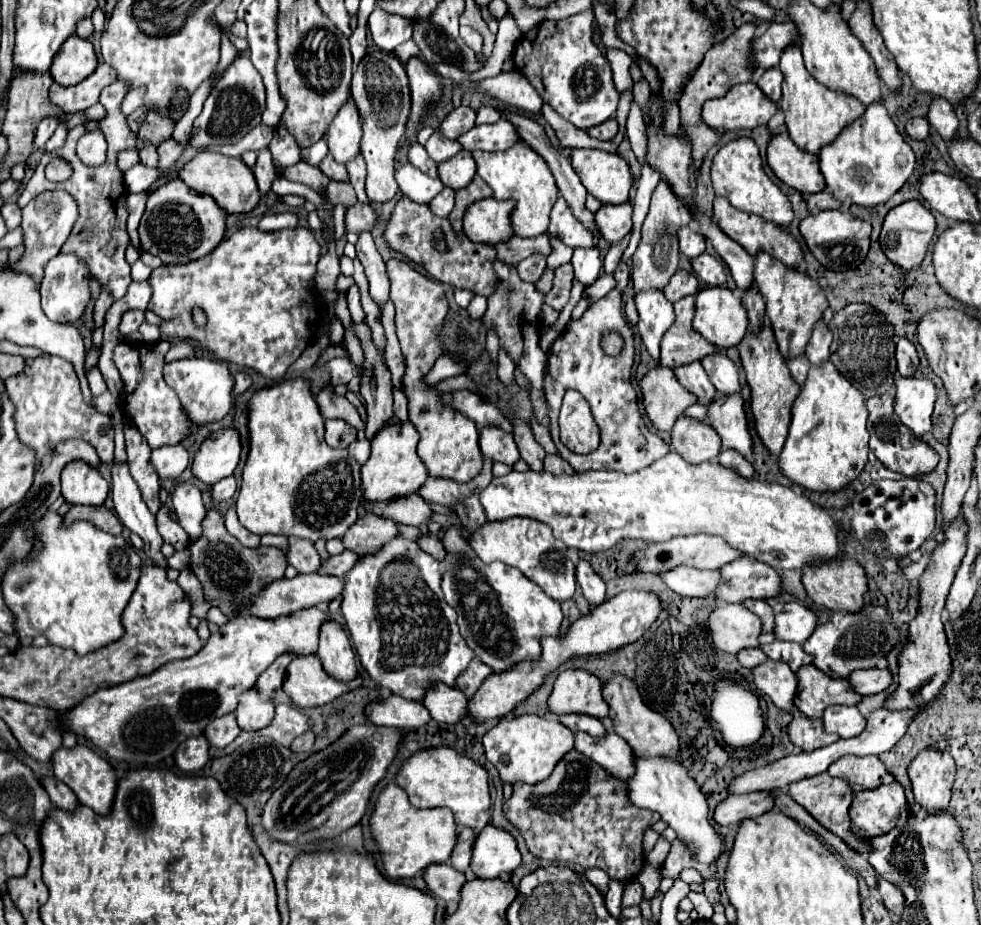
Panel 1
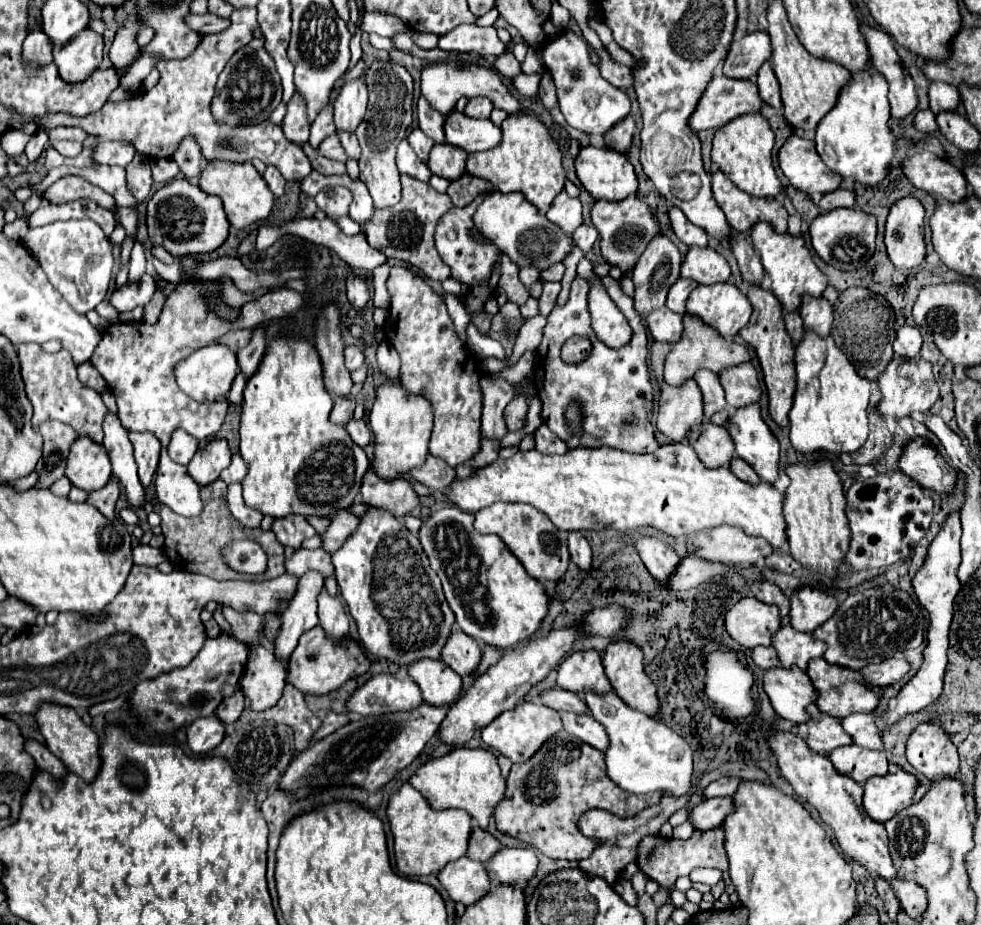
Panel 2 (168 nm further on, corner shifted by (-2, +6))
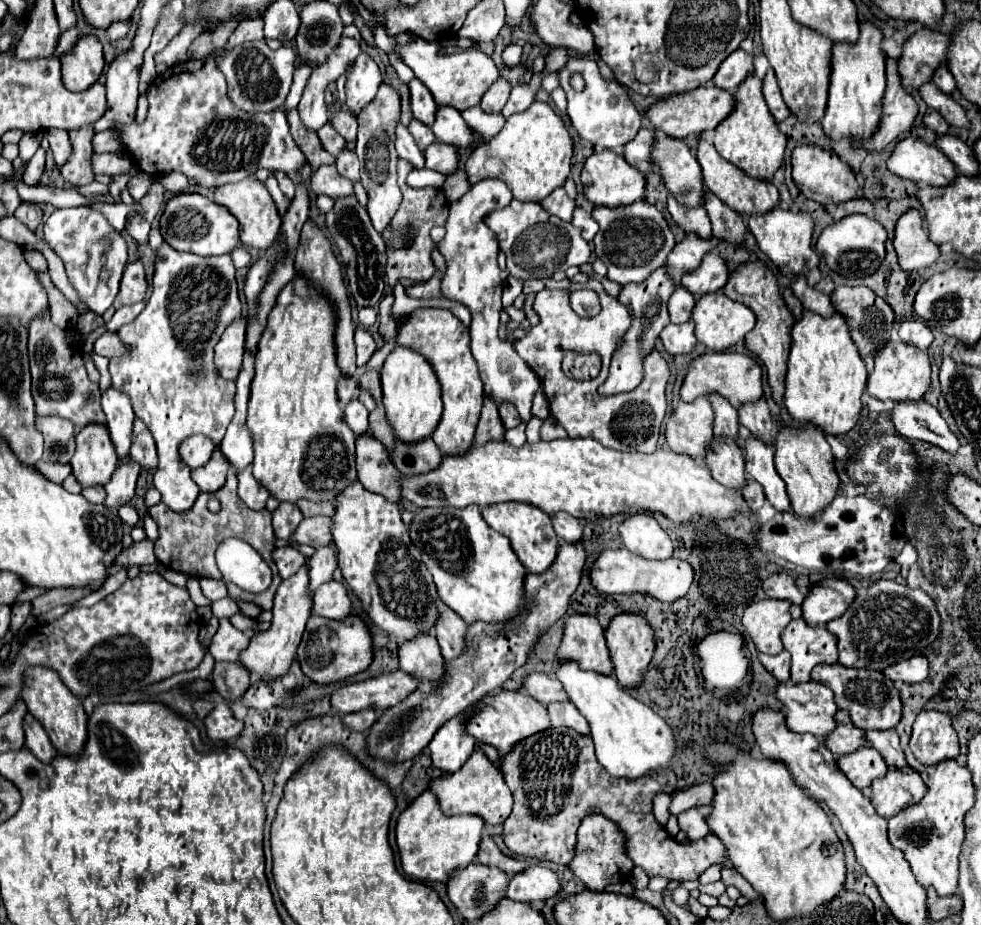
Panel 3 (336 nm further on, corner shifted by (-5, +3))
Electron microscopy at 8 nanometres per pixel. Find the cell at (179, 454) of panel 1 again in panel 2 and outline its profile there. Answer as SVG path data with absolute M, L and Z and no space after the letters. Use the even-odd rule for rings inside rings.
M186 431L172 433L172 439L168 443L168 455L172 461L180 465L188 465L196 451L198 451L198 441L192 435L188 435Z

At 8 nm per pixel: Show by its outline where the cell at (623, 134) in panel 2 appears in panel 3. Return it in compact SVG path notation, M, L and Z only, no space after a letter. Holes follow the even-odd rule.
M641 128L637 132L637 136L625 146L623 150L623 156L625 160L637 168L639 172L647 174L651 172L653 168L653 158L651 158L651 148L655 144L655 130L649 130L649 128Z

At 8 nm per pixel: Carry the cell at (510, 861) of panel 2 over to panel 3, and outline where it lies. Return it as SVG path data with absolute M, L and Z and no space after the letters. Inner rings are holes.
M531 866L529 870L513 876L507 890L507 898L515 902L533 904L557 898L559 890L561 890L561 878L553 870L545 866Z

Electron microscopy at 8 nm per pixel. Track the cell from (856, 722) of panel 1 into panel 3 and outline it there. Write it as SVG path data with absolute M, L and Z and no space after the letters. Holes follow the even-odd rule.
M869 730L865 732L865 738L875 750L881 752L887 766L895 766L899 770L907 766L907 760L905 760L905 754L903 754L903 748L899 744L899 736L895 730L879 730L879 732Z

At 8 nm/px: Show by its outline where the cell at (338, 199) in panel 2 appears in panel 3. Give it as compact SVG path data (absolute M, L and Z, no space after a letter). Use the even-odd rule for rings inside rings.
M323 164L311 174L311 190L315 194L327 194L337 198L341 194L353 194L351 180L337 172L335 164Z

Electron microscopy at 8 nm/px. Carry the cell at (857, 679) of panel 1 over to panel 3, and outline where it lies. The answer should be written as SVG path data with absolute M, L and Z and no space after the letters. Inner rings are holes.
M917 654L909 660L903 660L903 662L897 662L893 666L889 666L885 670L885 676L893 682L901 680L901 682L909 682L909 684L915 684L915 682L923 682L927 676L929 676L929 662L927 662L927 656L923 654Z

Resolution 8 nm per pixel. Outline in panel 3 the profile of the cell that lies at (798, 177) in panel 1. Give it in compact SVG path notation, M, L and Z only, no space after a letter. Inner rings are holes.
M799 146L793 150L793 180L797 184L797 188L811 200L819 202L819 204L841 204L847 200L857 198L857 190L859 190L859 182L855 178L855 174L851 172L851 168L831 150L823 150L819 146Z

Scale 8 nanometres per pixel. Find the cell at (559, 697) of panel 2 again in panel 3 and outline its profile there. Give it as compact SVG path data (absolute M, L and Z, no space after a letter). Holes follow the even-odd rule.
M533 672L533 674L525 676L523 688L529 692L529 696L533 696L541 704L547 704L553 700L567 700L567 694L565 694L561 682L557 682L557 678L551 678L543 672Z

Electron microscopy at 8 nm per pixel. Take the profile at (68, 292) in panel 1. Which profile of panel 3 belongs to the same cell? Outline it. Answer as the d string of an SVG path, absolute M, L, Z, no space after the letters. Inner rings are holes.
M91 206L59 208L43 224L43 238L51 250L63 260L67 276L81 300L95 312L103 314L119 292L123 268L127 264L127 244L107 218Z

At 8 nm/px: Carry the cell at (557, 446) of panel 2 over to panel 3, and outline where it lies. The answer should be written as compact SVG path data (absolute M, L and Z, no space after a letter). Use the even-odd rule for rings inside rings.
M549 414L547 420L543 420L541 426L541 440L557 440L557 438L567 438L565 428Z

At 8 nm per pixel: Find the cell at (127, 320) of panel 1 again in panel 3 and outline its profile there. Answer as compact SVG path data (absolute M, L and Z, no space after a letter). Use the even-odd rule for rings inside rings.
M133 260L125 266L125 274L121 280L121 290L115 298L115 308L125 306L125 304L135 304L141 302L147 294L147 280L145 280L145 272L143 272L143 264L141 260Z

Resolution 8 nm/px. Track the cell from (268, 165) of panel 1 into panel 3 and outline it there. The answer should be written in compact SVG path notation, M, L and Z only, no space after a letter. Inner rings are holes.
M275 172L275 176L277 176L277 180L279 180L281 192L283 192L287 198L293 198L293 194L295 194L295 184L293 184L293 180L291 180L285 172Z

